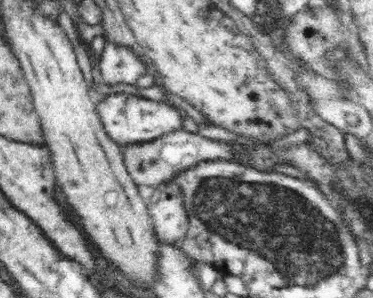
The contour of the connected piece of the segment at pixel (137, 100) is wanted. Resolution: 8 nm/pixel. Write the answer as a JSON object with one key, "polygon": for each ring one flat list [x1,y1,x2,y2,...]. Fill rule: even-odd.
{"polygon":[[115,93,106,96,102,102,97,104,97,111,106,133,121,147,150,142,169,132,184,129,184,120,176,107,130,94]]}

